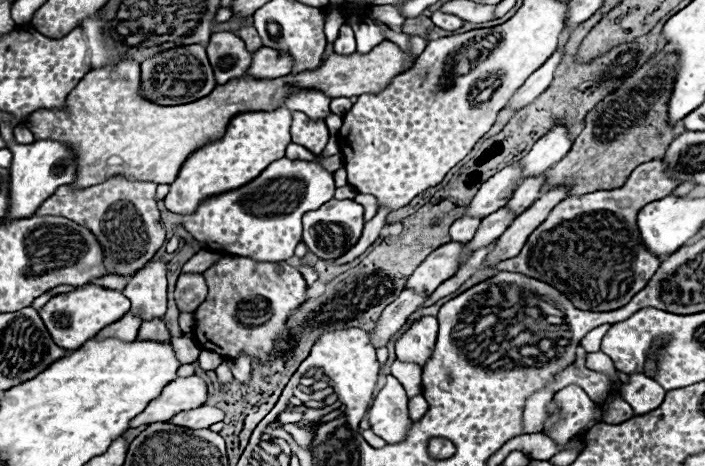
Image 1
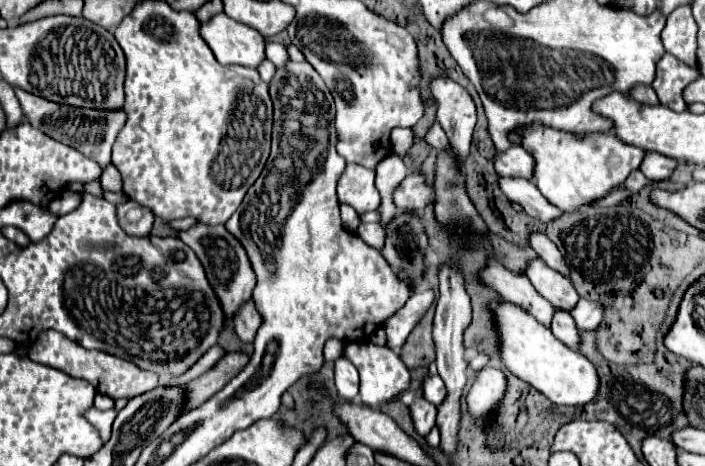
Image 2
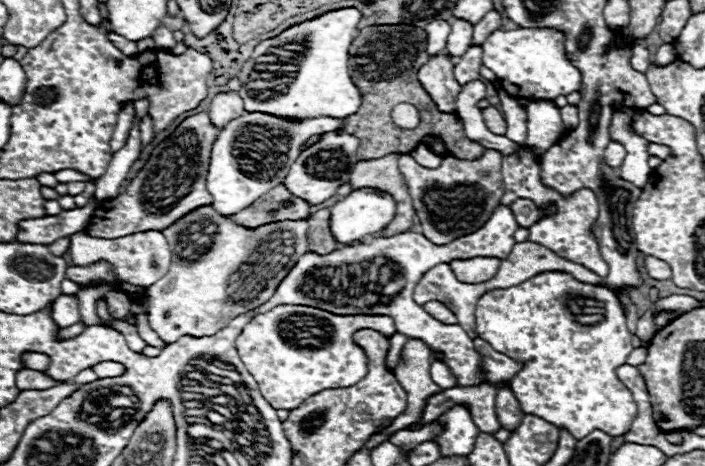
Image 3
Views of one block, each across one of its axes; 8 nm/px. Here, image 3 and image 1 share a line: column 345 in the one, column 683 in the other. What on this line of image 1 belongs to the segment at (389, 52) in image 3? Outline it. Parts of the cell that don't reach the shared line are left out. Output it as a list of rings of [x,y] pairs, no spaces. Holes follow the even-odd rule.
[[[666,46],[660,54],[652,56],[638,72],[634,72],[618,92],[606,96],[592,112],[586,116],[586,126],[574,140],[572,150],[564,160],[546,172],[546,182],[542,192],[558,186],[568,186],[568,196],[582,196],[592,190],[618,188],[626,182],[626,176],[638,166],[654,158],[664,158],[668,144],[684,132],[684,124],[670,126],[666,104],[674,88],[674,66],[676,56],[672,48]]]

